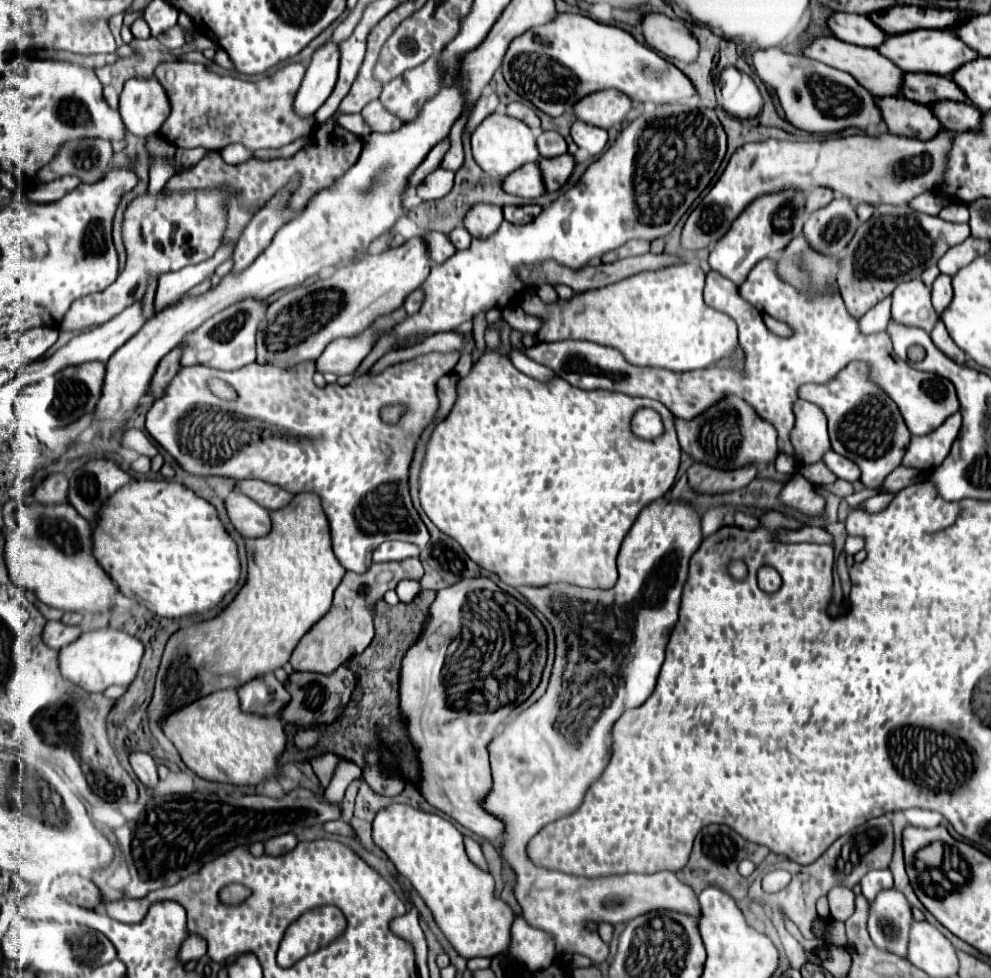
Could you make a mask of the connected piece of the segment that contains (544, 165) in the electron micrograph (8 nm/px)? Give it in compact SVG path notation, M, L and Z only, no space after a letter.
M567 152L553 160L541 160L541 172L545 174L545 188L547 192L557 192L561 186L567 184L575 170L575 158Z

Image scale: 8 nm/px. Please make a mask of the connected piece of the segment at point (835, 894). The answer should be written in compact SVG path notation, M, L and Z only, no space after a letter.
M835 886L829 890L827 894L829 898L829 908L831 910L841 910L841 908L849 908L849 916L853 912L853 900L855 900L855 894L849 890L849 888L843 888L843 886Z

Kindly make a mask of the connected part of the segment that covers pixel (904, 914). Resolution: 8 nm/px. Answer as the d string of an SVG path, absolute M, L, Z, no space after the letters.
M895 888L881 890L869 908L871 940L881 950L905 956L911 920L911 906L905 896Z

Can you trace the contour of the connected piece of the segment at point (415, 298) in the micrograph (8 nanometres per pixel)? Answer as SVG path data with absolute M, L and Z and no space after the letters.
M413 290L413 292L405 298L403 308L405 308L407 314L415 314L417 308L421 308L421 290Z

